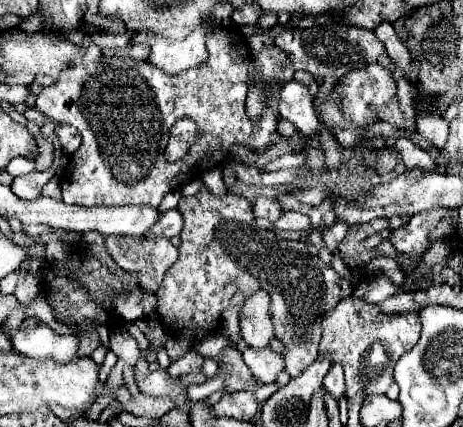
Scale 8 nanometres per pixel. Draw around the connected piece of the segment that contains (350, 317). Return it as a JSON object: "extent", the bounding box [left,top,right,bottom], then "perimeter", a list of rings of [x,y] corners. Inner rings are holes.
{"extent":[320,297,420,399],"perimeter":[[[362,297],[342,299],[340,305],[330,309],[322,319],[322,339],[320,355],[328,355],[334,363],[344,367],[346,375],[346,397],[364,399],[366,395],[382,395],[394,381],[392,371],[396,361],[416,345],[420,339],[420,317],[416,311],[400,315],[376,315],[376,305],[364,301]],[[360,349],[368,349],[368,379],[360,371]]]}

